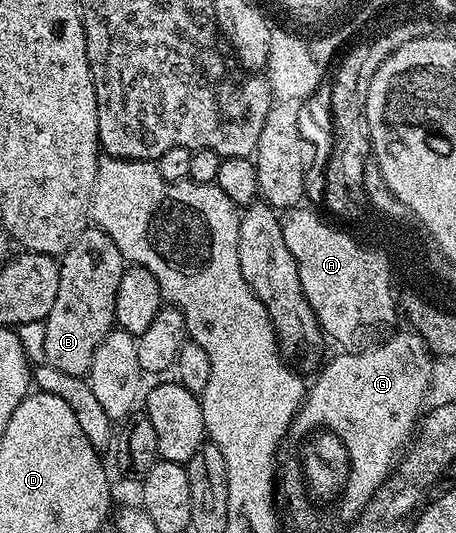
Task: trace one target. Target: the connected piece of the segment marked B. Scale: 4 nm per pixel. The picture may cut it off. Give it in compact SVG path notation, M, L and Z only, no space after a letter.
M89 226L59 261L60 277L54 306L46 326L46 358L51 367L81 378L91 370L91 359L116 324L114 298L126 267L124 255L101 228Z

